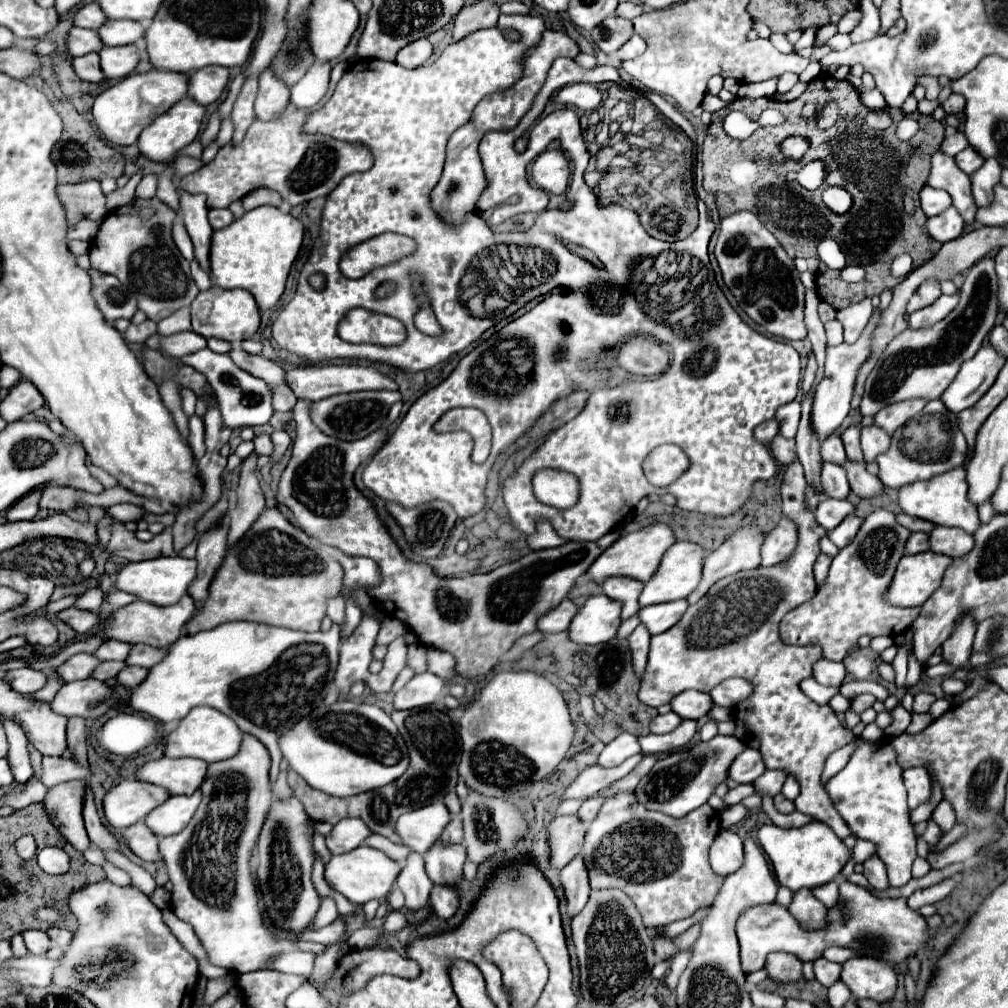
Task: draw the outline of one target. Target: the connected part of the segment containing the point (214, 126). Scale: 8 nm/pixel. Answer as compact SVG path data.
M215 111L215 113L211 113L209 123L207 123L207 127L205 127L203 135L201 135L201 143L203 143L203 147L205 147L205 145L209 145L209 143L217 137L217 133L219 133L219 125L221 125L219 111Z

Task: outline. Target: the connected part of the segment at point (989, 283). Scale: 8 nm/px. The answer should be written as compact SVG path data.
M985 257L969 269L961 287L959 305L957 309L953 309L953 313L949 313L949 317L925 329L907 327L885 347L885 353L881 353L875 369L867 377L865 395L859 407L861 415L875 415L891 403L913 397L937 399L953 381L961 363L971 359L979 351L983 339L995 325L997 313L999 301L995 261L991 257Z

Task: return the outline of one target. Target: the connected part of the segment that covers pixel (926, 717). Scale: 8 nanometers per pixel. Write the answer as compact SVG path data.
M913 713L912 714L912 721L908 728L906 729L906 732L908 734L916 734L921 732L923 729L925 729L930 723L932 722L932 718L928 713Z

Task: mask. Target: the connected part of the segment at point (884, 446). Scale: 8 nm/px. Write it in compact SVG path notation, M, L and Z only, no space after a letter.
M869 425L861 429L861 449L865 455L865 461L875 461L877 455L885 453L891 445L891 437L877 425Z

